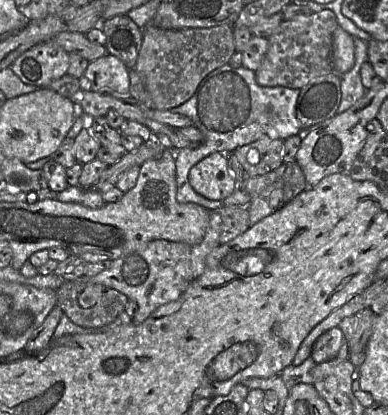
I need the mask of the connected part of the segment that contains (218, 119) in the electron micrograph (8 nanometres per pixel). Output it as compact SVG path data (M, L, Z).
M225 64L206 75L190 99L170 109L173 113L179 113L189 117L192 121L192 126L196 127L203 134L203 142L199 147L174 149L177 201L179 203L196 203L208 210L219 211L224 206L223 201L209 200L197 194L191 187L189 182L189 171L191 167L211 153L221 152L227 153L228 155L237 147L252 143L262 137L284 140L292 135L303 135L305 130L296 117L296 103L299 93L300 89L291 89L284 86L261 86L256 81L255 72L245 67L233 68L229 64Z

